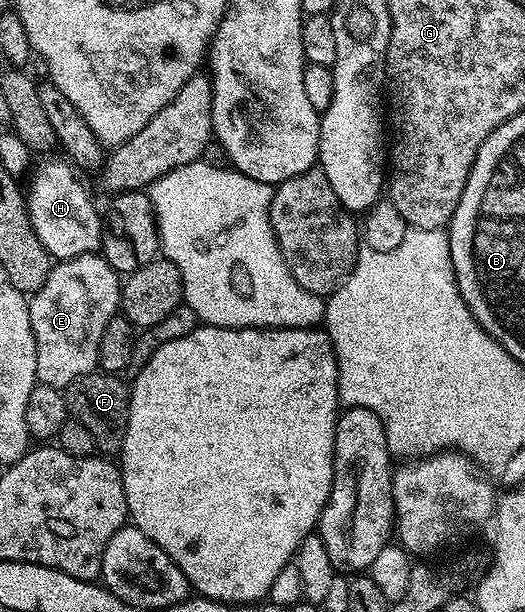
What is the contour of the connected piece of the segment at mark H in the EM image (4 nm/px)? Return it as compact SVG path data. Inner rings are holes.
M50 159L39 160L42 162L33 166L28 177L30 189L28 185L24 193L26 210L40 243L55 262L67 261L85 253L98 253L102 247L104 224L100 209L94 206L85 187L78 182L79 174L72 168L69 160L46 160Z

